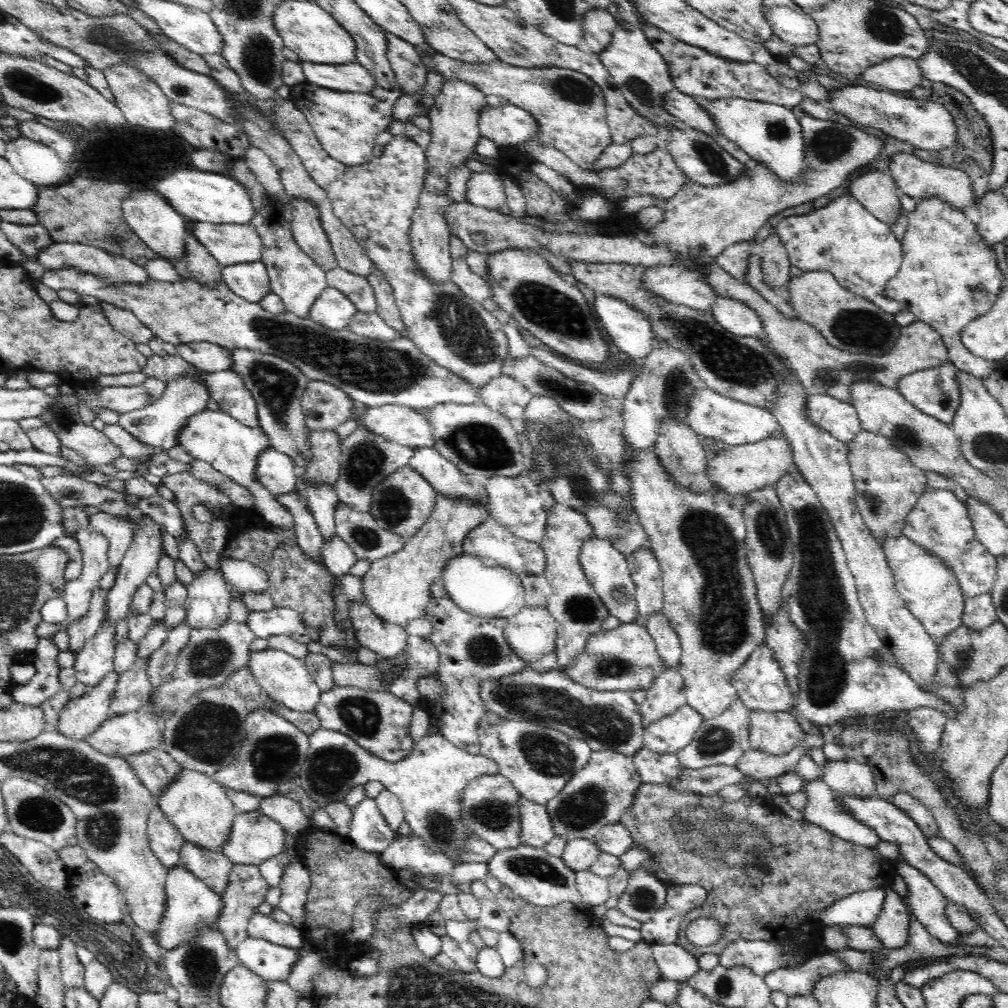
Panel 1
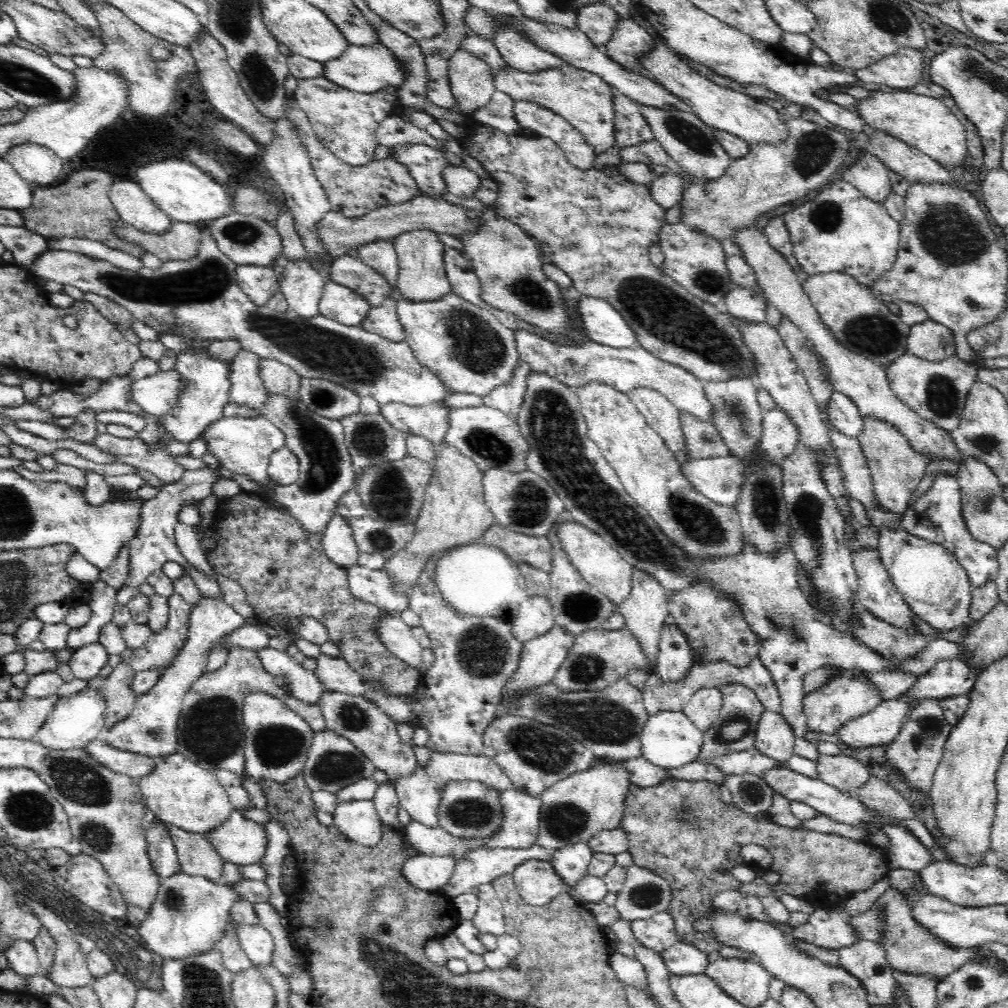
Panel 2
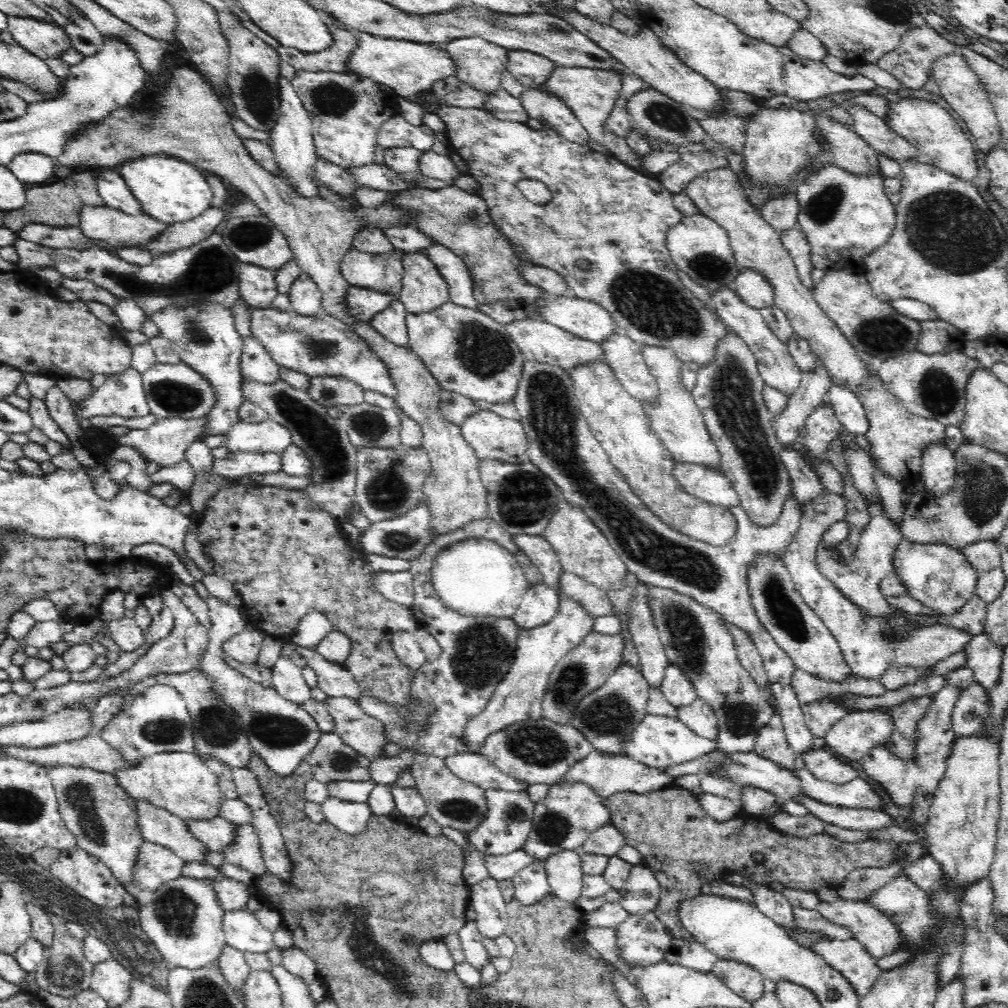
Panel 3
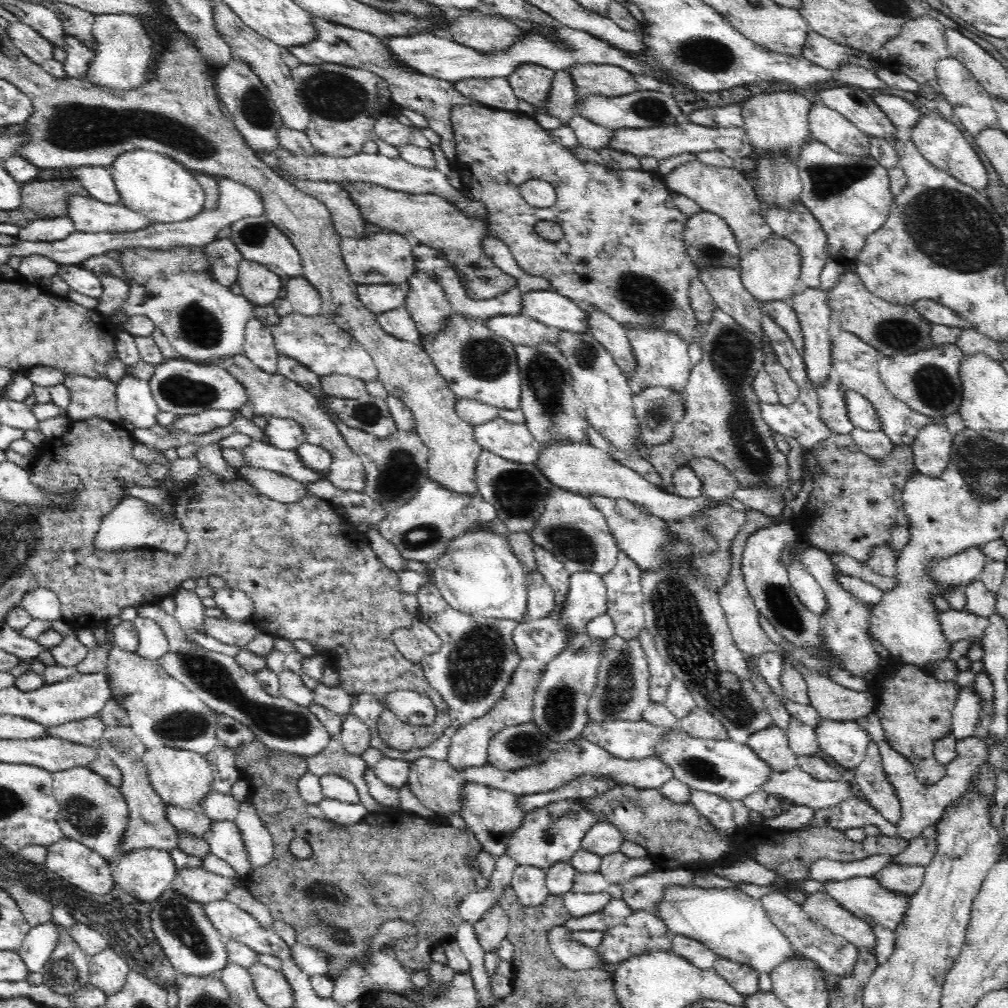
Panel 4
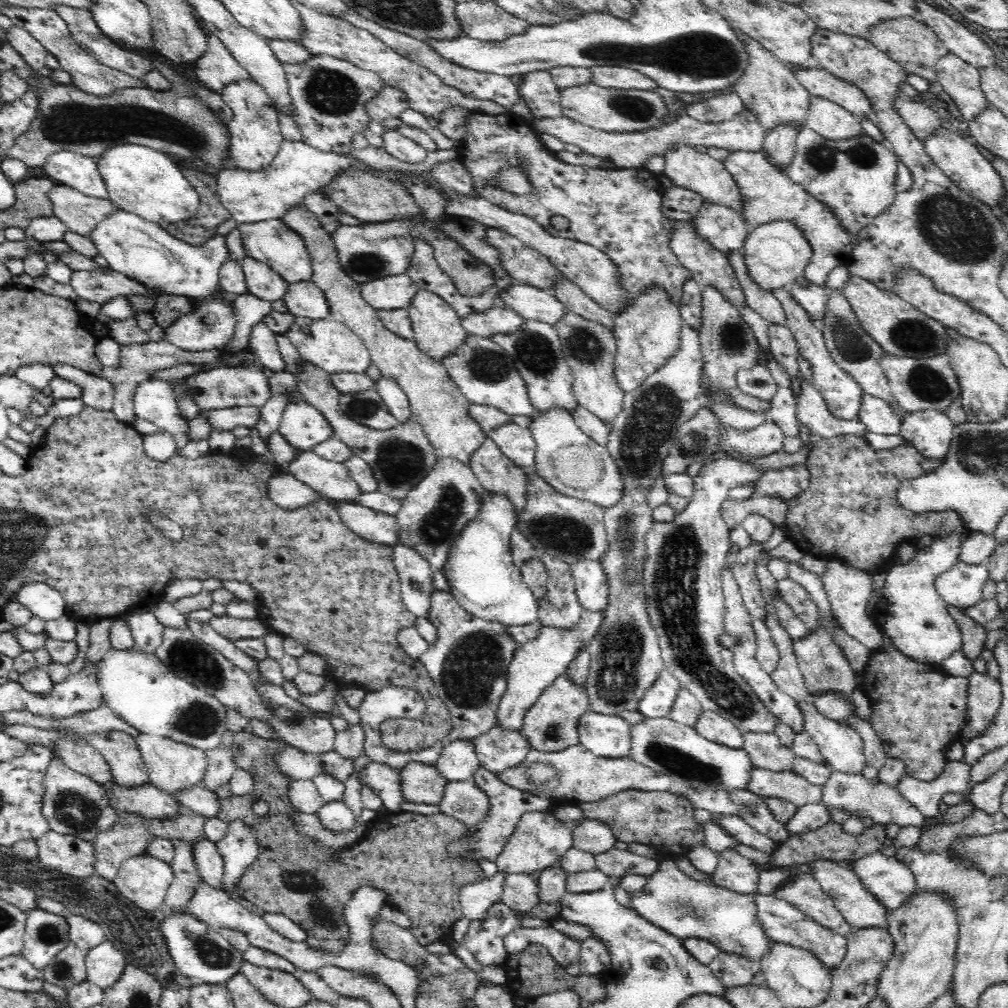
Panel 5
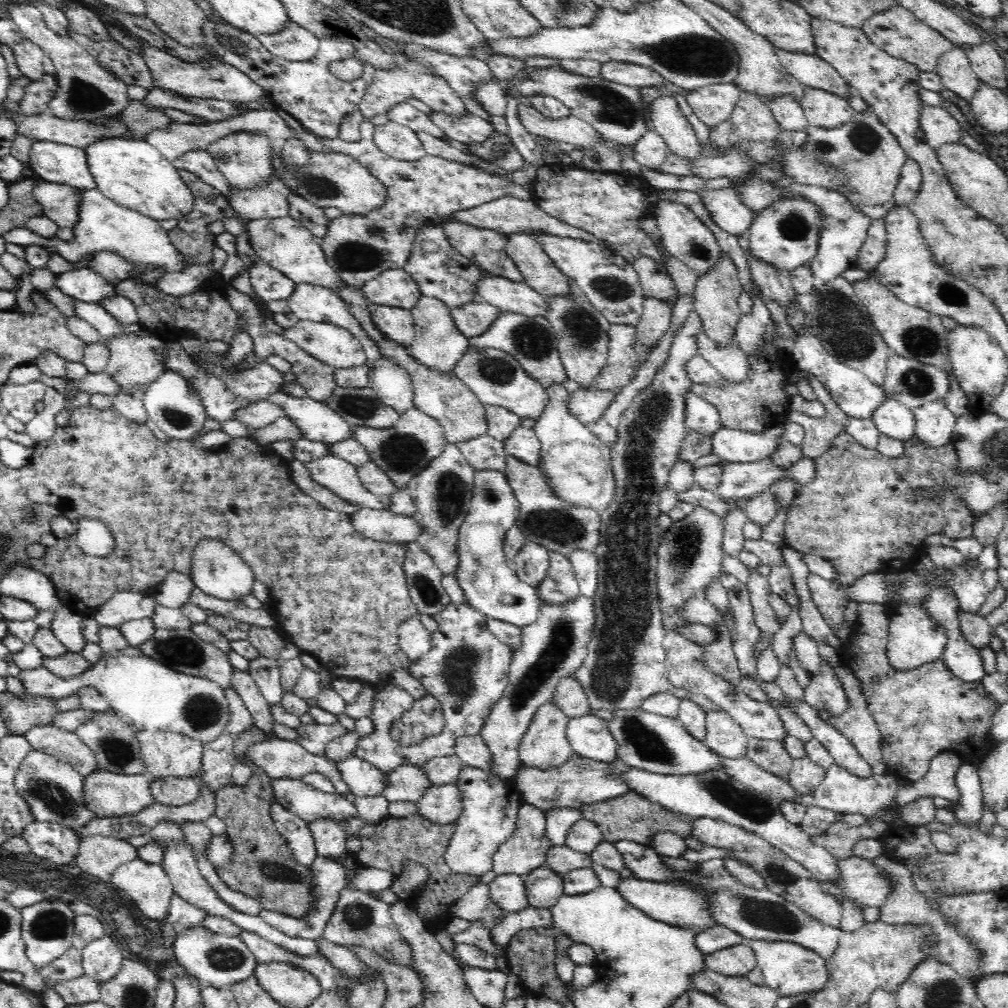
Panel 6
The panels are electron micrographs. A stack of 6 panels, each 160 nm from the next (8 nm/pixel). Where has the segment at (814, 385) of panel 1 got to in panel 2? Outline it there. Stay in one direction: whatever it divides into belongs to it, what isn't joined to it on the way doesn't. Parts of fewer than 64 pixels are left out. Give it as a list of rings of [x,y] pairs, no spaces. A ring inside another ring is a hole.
[[[930,319],[913,324],[906,352],[931,361],[948,358],[956,352],[954,331]]]

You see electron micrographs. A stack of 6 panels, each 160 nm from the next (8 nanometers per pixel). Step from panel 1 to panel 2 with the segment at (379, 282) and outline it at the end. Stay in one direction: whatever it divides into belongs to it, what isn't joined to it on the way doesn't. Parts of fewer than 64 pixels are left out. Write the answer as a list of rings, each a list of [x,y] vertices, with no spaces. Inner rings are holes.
[[[378,239],[377,241],[370,241],[359,246],[355,255],[370,267],[382,273],[384,277],[388,277],[388,281],[394,285],[394,292],[390,294],[390,297],[400,296],[397,289],[398,253],[393,240]]]

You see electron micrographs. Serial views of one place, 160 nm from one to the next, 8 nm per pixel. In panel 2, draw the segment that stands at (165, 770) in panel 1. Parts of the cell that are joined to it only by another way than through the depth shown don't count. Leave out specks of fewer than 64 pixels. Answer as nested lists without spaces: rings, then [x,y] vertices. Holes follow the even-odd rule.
[[[100,739],[91,740],[84,748],[94,762],[116,772],[137,779],[149,773],[157,757],[144,756],[126,749],[116,748]]]

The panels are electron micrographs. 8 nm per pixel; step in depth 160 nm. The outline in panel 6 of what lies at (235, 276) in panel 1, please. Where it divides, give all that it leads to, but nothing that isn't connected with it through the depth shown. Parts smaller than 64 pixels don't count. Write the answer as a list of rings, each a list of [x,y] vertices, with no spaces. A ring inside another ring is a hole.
[[[262,260],[248,268],[248,273],[256,294],[266,303],[270,300],[287,300],[296,288],[292,279]]]

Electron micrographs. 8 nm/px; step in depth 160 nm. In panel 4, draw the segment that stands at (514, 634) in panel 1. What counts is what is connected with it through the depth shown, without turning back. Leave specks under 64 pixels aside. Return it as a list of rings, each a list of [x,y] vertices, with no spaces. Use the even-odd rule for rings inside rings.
[[[538,569],[525,576],[528,591],[528,616],[526,619],[548,616],[554,604],[554,591],[546,577]]]

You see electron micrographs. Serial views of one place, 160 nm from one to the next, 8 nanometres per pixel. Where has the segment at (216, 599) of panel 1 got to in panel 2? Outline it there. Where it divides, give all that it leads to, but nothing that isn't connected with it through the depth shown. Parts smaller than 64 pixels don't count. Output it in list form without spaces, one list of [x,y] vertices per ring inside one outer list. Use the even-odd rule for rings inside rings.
[[[203,596],[202,602],[192,607],[184,647],[176,656],[176,660],[172,662],[171,668],[160,675],[157,683],[146,694],[136,696],[134,710],[128,717],[114,724],[114,728],[104,728],[98,739],[116,748],[144,756],[163,757],[176,753],[178,720],[182,714],[183,698],[187,688],[207,672],[206,662],[208,662],[210,650],[215,647],[217,641],[244,625],[246,625],[246,617],[238,614],[229,604]]]

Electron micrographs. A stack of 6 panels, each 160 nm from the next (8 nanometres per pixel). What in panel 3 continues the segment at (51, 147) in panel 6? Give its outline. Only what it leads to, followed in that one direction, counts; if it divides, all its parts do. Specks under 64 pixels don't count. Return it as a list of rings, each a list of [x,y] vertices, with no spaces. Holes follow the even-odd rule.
[[[94,172],[95,186],[104,205],[116,208],[125,213],[142,213],[138,201],[132,197],[130,189],[118,172]]]

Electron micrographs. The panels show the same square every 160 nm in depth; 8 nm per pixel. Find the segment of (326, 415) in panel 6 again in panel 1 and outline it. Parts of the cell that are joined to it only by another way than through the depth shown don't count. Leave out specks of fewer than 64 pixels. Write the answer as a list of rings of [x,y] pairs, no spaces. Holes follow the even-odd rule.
[[[205,411],[190,420],[189,426],[181,433],[179,444],[184,445],[186,449],[191,452],[197,460],[208,462],[216,471],[228,477],[228,479],[245,486],[255,496],[255,510],[260,513],[260,516],[274,525],[276,528],[294,528],[294,521],[289,512],[281,505],[278,504],[273,498],[274,495],[268,490],[262,481],[258,480],[257,467],[262,452],[270,448],[271,438],[265,432],[264,428],[258,426],[245,426],[242,422],[235,420],[224,411]]]

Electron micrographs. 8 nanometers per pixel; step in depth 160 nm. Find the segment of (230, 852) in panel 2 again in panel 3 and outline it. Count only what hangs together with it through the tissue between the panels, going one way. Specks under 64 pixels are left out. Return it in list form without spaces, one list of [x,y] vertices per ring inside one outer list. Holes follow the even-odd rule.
[[[220,815],[200,820],[185,820],[185,823],[191,835],[212,852],[224,850],[235,833],[234,824]]]

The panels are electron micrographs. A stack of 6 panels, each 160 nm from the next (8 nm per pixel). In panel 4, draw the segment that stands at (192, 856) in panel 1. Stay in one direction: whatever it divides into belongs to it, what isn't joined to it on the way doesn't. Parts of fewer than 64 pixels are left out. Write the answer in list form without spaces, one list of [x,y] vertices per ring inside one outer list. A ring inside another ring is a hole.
[[[125,723],[106,727],[100,746],[102,754],[110,758],[121,772],[119,791],[127,802],[126,828],[117,846],[117,858],[140,849],[152,848],[169,851],[176,848],[178,830],[166,820],[165,803],[156,789],[152,787],[150,777],[146,772],[145,761],[142,760],[142,753],[146,750],[144,743]]]

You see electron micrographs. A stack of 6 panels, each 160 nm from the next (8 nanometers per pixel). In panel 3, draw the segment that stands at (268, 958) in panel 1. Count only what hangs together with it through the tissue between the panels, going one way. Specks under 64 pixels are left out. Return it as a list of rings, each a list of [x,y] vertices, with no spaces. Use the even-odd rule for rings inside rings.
[[[246,909],[224,911],[222,923],[227,945],[242,953],[267,954],[277,948],[273,933],[260,925],[256,916]]]

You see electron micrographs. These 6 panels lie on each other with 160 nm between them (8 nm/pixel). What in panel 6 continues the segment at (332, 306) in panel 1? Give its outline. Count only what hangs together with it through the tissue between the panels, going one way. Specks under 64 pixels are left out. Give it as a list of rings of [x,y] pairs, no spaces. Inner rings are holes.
[[[399,268],[379,272],[378,276],[363,284],[362,291],[370,303],[406,310],[414,308],[423,295],[418,283],[405,269]]]

